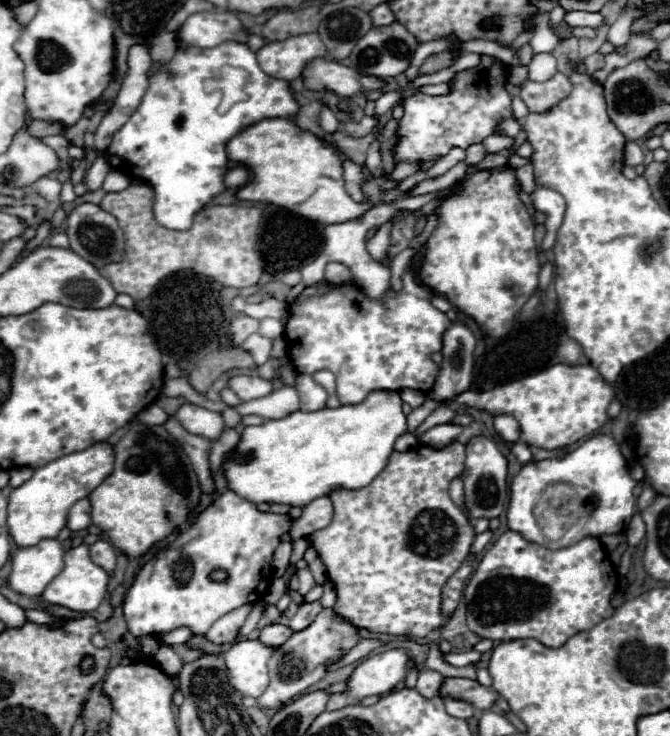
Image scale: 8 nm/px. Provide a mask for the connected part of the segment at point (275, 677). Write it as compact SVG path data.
M325 608L315 622L301 630L295 632L281 648L279 652L273 652L269 660L269 686L267 690L257 698L257 704L261 708L281 708L287 702L291 702L295 696L305 692L309 686L319 682L325 676L327 664L335 662L343 654L347 654L357 642L359 642L359 632L353 624L347 620L335 620L335 612L331 608Z

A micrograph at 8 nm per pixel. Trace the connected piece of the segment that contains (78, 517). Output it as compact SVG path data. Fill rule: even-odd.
M83 498L69 510L67 528L73 532L79 532L79 530L85 530L89 524L91 524L91 504L89 504L89 498Z

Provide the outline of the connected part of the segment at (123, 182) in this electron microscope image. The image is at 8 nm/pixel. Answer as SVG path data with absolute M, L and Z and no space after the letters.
M111 170L103 182L103 190L105 192L119 192L119 190L125 190L129 184L131 184L131 180L125 174Z

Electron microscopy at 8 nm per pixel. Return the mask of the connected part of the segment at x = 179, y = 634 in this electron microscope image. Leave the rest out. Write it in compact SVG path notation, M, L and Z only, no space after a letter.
M177 628L177 630L171 630L167 634L161 634L157 636L157 640L165 646L177 646L177 644L183 644L187 638L191 638L191 632L189 628Z

